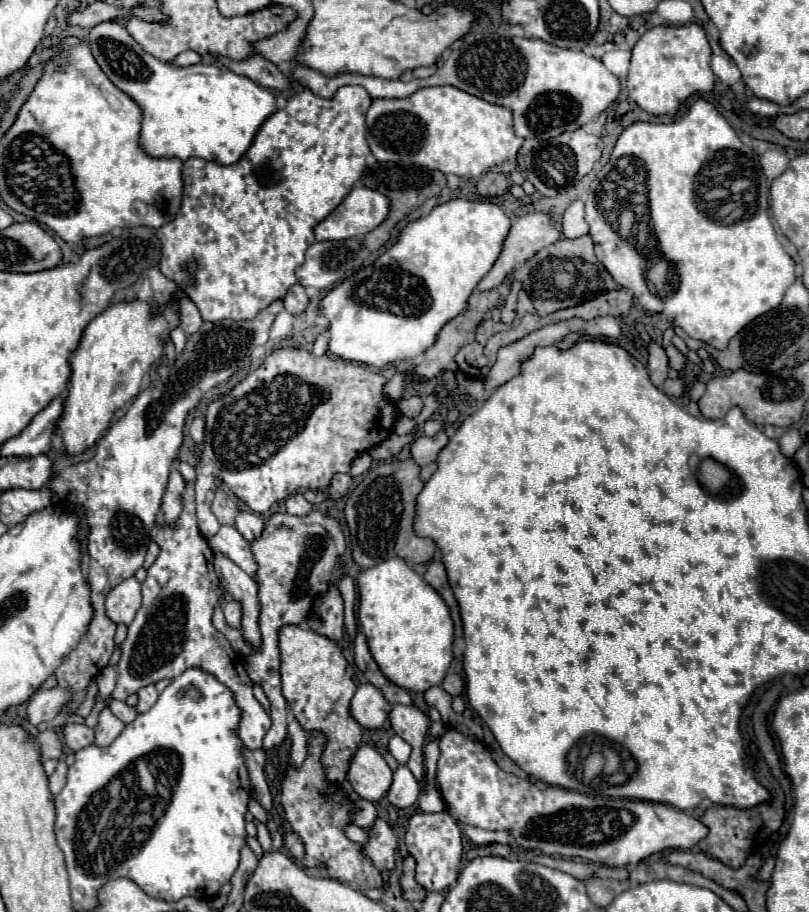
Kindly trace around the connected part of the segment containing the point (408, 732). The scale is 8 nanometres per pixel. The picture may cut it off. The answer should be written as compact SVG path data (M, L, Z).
M394 705L394 709L390 711L390 723L396 735L400 735L404 741L412 745L414 751L408 761L408 767L420 781L425 771L423 747L428 727L430 727L428 715L416 705Z

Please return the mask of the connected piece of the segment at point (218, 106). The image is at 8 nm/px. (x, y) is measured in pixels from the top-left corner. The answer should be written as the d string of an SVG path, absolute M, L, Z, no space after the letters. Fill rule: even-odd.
M118 21L96 25L88 43L108 79L140 105L144 113L140 145L152 157L178 157L182 161L200 157L232 165L244 157L260 125L276 111L276 97L270 89L216 65L172 67L148 55Z

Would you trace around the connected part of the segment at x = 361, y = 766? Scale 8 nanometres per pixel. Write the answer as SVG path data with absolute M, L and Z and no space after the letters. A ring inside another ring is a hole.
M362 745L352 757L348 781L360 799L378 803L390 789L392 769L374 747Z

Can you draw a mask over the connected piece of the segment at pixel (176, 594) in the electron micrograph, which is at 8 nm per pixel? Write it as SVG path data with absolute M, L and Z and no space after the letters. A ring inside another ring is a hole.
M186 483L184 509L178 521L174 525L158 525L154 541L160 547L160 555L148 569L148 577L142 583L142 607L130 623L128 637L122 643L118 681L112 699L126 701L126 697L136 693L140 687L166 677L174 679L188 667L200 667L234 691L236 703L242 711L238 735L248 749L262 749L262 739L272 725L270 715L252 693L254 683L244 669L244 657L236 653L228 639L212 625L214 607L222 597L222 587L212 567L214 553L196 525L194 483Z

